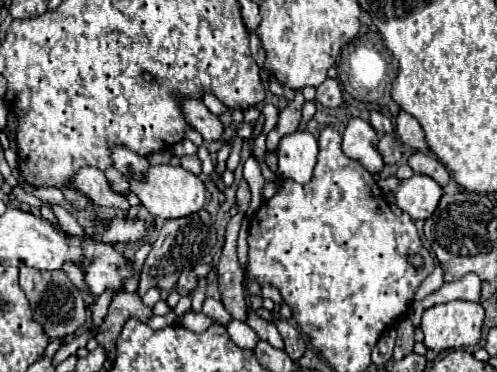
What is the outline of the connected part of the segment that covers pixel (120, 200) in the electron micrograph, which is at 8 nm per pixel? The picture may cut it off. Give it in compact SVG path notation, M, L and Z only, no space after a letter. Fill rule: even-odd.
M80 168L70 180L68 180L78 192L86 194L88 198L92 198L94 202L102 204L102 206L114 206L114 208L122 208L122 210L128 210L130 204L124 196L120 194L114 194L110 188L108 188L108 180L104 176L102 170L98 168Z

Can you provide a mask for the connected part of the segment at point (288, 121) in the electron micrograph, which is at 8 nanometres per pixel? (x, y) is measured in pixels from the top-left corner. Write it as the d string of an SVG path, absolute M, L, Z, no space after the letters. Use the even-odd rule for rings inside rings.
M296 92L296 98L280 112L280 118L278 118L278 124L276 128L268 134L268 140L266 140L266 148L268 150L276 150L280 138L284 134L290 134L290 132L296 132L298 130L298 124L300 124L300 118L302 118L302 106L304 106L304 96L302 92Z

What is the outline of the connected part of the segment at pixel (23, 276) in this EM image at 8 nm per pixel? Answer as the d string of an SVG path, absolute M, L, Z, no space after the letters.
M22 266L20 268L20 286L22 286L26 298L30 300L36 322L40 322L44 326L44 330L48 332L50 338L60 338L60 336L66 338L84 326L84 322L86 322L84 298L62 270L54 270L54 272L44 270L42 272L42 270L32 270L30 266Z

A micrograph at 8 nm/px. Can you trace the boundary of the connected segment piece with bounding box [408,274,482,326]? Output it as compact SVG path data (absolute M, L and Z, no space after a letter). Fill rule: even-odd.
M466 274L456 282L444 282L436 292L428 294L422 300L414 300L408 318L418 326L422 312L436 306L436 304L446 304L452 300L468 300L468 302L478 302L480 300L480 278L476 274Z

